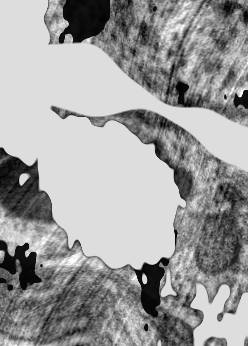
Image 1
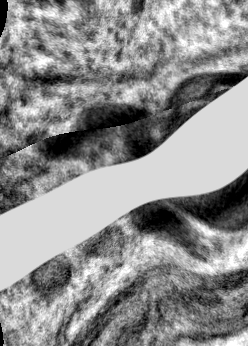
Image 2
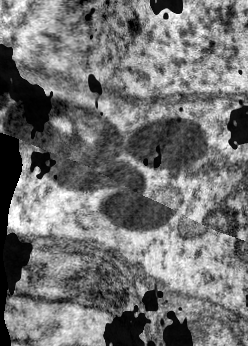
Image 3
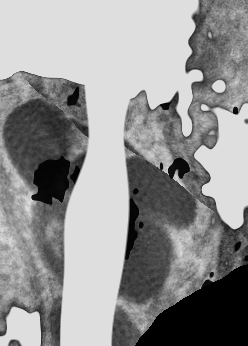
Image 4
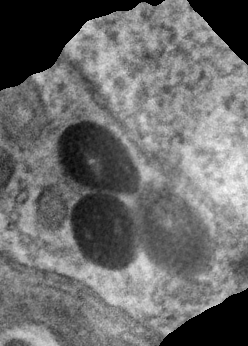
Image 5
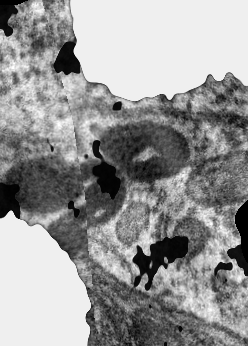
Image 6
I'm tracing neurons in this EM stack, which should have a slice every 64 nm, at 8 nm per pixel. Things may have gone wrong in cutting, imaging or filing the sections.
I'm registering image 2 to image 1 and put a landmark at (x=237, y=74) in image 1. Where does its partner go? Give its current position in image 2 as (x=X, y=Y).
(x=58, y=51)

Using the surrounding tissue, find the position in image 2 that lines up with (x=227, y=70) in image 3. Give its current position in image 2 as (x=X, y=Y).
(x=45, y=51)

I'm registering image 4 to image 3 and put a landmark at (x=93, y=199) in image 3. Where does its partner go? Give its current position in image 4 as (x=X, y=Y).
(x=180, y=231)

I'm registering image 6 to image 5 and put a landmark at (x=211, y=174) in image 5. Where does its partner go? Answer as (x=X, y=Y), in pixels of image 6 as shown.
(x=59, y=112)

